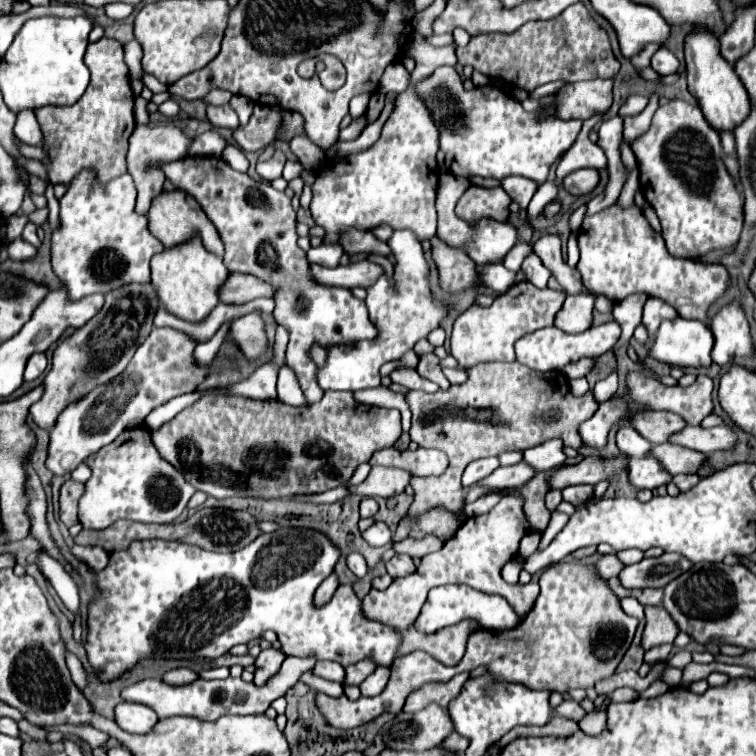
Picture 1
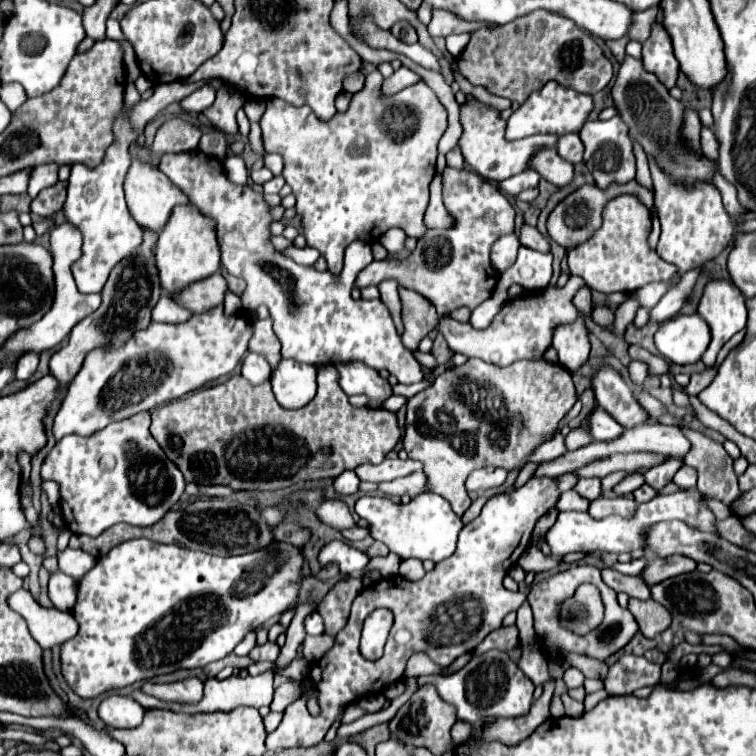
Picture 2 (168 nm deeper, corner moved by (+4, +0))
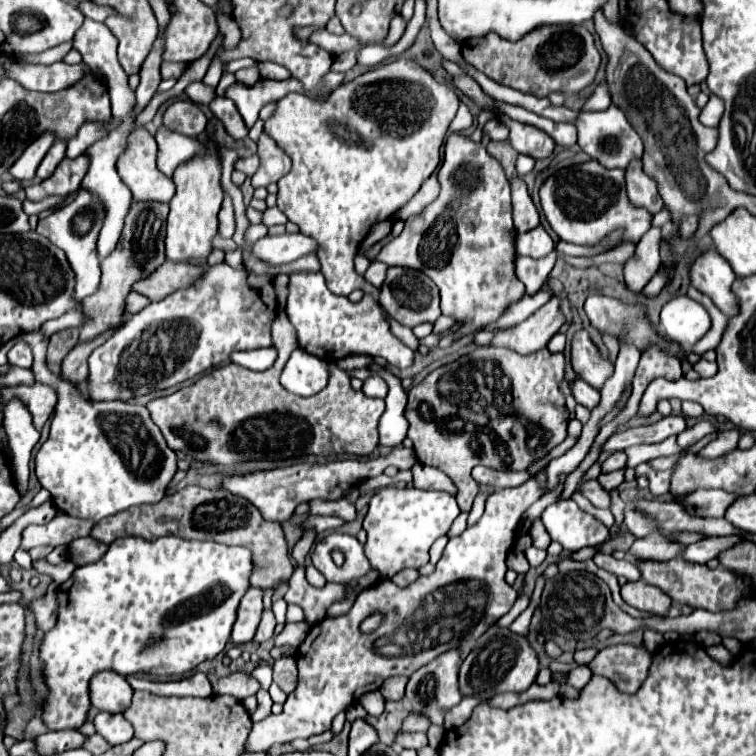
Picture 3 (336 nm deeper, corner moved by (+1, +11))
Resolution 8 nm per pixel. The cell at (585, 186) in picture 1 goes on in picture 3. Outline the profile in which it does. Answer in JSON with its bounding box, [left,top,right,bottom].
[503,117,555,159]

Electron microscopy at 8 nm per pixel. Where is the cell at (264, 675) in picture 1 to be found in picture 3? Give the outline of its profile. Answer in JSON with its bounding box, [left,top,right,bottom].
[255,611,275,643]

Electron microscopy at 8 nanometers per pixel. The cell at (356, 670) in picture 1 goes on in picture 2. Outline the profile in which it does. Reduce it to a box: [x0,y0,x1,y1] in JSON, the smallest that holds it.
[266,478,560,750]

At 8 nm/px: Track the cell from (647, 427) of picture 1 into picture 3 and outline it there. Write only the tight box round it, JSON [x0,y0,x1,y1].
[571,331,615,389]

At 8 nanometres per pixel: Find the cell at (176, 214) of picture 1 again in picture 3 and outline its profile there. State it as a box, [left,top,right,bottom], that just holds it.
[117,129,175,203]

